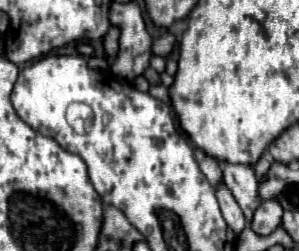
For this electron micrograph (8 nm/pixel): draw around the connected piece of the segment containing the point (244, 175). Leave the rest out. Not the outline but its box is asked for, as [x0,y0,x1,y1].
[222,162,260,220]

